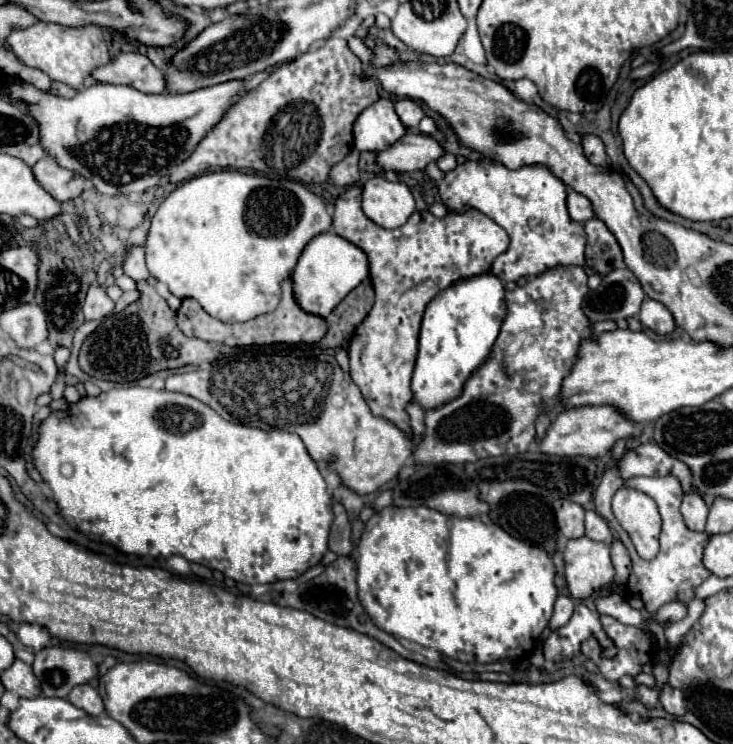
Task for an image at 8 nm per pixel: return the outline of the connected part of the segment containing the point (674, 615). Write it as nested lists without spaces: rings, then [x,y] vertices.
[[[670,602],[670,604],[664,604],[664,606],[658,610],[656,618],[662,620],[662,622],[666,622],[666,620],[678,622],[682,620],[682,618],[686,618],[686,614],[688,614],[686,604],[682,604],[682,602]]]

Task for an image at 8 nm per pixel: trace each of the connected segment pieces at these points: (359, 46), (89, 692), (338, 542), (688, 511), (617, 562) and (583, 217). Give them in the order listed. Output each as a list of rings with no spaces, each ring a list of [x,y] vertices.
[[[350,36],[350,38],[348,38],[348,44],[350,44],[352,52],[354,52],[366,66],[368,66],[368,62],[374,60],[374,52],[364,44],[362,38],[358,38],[358,36]]]
[[[90,684],[74,686],[72,692],[68,694],[68,702],[72,702],[74,706],[86,710],[90,716],[100,716],[100,714],[104,712],[102,698],[100,698],[100,694],[96,692],[96,688],[90,686]]]
[[[334,504],[334,520],[332,530],[328,538],[328,548],[334,554],[350,554],[352,552],[352,540],[350,540],[350,522],[346,518],[346,512],[342,504]]]
[[[688,492],[682,498],[682,508],[680,508],[686,524],[690,530],[698,530],[704,532],[706,526],[706,516],[708,516],[708,506],[702,500],[702,496],[698,492]]]
[[[612,540],[610,548],[612,548],[614,570],[616,570],[614,582],[616,584],[626,584],[626,580],[630,576],[630,556],[628,556],[628,552],[626,552],[626,548],[624,548],[624,544],[620,540]]]
[[[568,190],[568,198],[566,198],[566,206],[568,206],[568,214],[572,220],[576,222],[586,222],[594,216],[594,210],[592,210],[592,204],[586,196],[574,192],[574,190]]]

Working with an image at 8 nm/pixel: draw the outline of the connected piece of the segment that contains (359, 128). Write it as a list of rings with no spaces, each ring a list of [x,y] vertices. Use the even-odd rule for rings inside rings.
[[[380,98],[370,104],[354,122],[354,148],[382,152],[396,144],[404,134],[406,126],[394,110],[390,98]]]

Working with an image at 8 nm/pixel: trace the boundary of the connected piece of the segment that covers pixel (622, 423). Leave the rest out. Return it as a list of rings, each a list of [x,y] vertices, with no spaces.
[[[582,406],[582,408],[566,408],[560,412],[552,424],[548,426],[542,438],[536,438],[540,452],[554,456],[604,456],[620,438],[634,438],[640,430],[632,426],[624,416],[620,416],[612,406]]]

